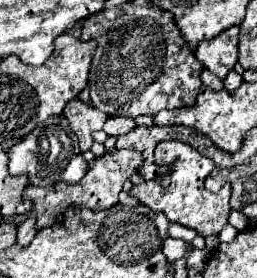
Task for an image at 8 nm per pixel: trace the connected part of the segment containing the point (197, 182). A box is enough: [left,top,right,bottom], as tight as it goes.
[131,142,231,236]

